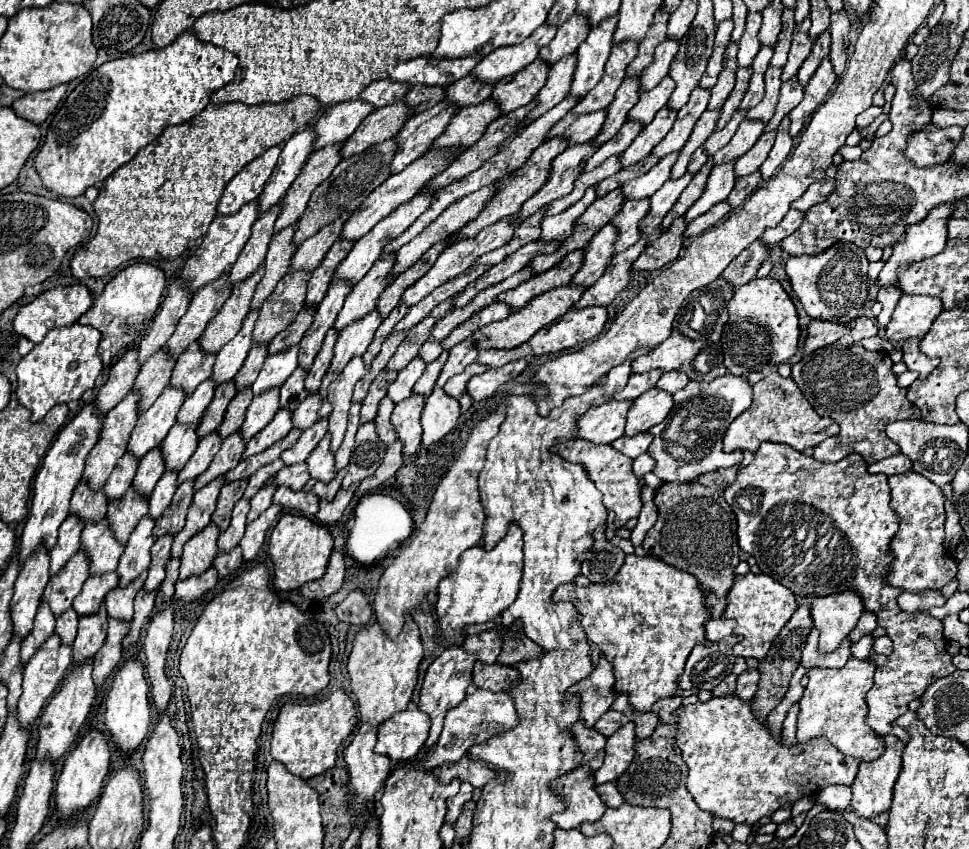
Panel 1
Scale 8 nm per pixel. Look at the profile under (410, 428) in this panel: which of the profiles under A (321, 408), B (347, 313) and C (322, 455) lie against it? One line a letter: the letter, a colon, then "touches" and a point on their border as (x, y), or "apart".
A: apart
B: apart
C: apart

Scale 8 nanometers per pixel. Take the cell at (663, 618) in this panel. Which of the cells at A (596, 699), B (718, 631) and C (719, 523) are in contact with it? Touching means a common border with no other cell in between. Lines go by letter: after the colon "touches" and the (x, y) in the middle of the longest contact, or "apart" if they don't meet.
A: touches (613, 671)
B: touches (704, 630)
C: touches (687, 572)

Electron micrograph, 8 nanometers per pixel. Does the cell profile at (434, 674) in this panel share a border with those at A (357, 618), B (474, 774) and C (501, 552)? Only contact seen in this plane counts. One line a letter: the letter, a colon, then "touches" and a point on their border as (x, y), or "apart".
A: apart
B: apart
C: touches (454, 644)

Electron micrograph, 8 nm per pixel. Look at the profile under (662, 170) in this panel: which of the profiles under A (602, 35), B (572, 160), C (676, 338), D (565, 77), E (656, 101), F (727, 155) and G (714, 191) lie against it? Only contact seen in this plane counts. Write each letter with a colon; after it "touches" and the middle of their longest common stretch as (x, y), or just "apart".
A: apart
B: apart
C: apart
D: apart
E: apart
F: apart
G: apart

